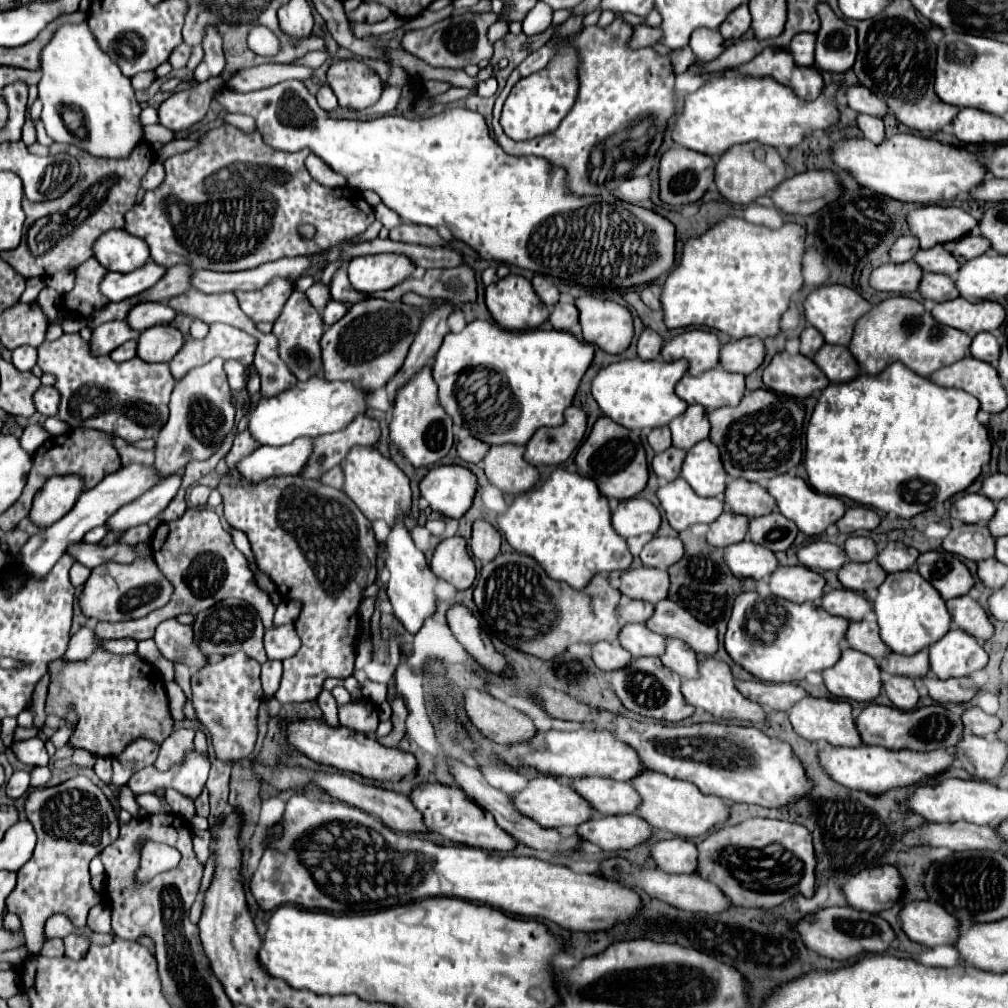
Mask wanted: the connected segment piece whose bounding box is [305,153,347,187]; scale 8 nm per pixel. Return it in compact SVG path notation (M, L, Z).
M313 153L307 157L305 167L307 167L309 175L311 175L317 183L321 183L321 185L325 185L325 187L345 187L345 183L347 183L345 177L341 177L341 175L335 173L335 171L331 171L329 167L325 167L325 163L321 163L321 159L315 157Z

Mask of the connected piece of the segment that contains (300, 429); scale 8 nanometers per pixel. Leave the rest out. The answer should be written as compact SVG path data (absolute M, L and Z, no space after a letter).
M311 377L309 381L297 381L291 389L273 397L261 397L257 405L247 411L247 431L259 445L287 445L297 437L317 437L339 431L355 415L365 411L365 393L349 381L323 381L323 377Z

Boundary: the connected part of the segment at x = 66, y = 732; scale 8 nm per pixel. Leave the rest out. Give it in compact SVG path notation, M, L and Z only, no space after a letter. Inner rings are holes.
M65 723L53 733L53 737L51 737L51 741L53 741L53 745L59 749L59 747L63 747L63 745L67 745L67 741L69 741L69 737L71 737L71 733L73 733L73 729L71 727L67 727Z

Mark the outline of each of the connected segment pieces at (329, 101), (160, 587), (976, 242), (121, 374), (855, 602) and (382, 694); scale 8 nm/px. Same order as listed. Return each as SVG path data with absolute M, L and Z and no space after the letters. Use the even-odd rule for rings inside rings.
M323 85L323 87L319 89L319 93L317 93L317 103L319 103L325 111L329 111L329 113L333 113L333 111L337 109L337 97L335 97L333 91L329 89L329 85Z
M137 557L133 563L127 565L111 561L95 567L85 583L79 601L87 617L95 617L99 621L127 621L145 617L147 613L167 605L171 595L173 583L163 575L153 557Z
M969 233L953 243L947 243L947 249L953 253L953 257L961 257L967 261L983 255L989 249L989 241L977 233Z
M79 333L63 335L57 341L39 345L39 367L55 375L55 387L61 393L59 419L69 427L97 429L103 433L119 435L127 443L157 437L169 417L169 397L175 379L167 363L147 363L133 357L125 363L115 363L109 355L91 355L89 345Z
M847 589L825 591L823 597L819 599L819 605L827 613L845 617L847 621L859 621L859 619L863 619L863 615L867 611L871 611L871 605L863 595L859 595L855 591L847 591Z
M355 671L353 675L355 675L355 677L359 679L359 683L363 685L363 697L365 697L365 699L373 701L373 705L381 705L381 703L387 701L387 691L389 691L389 687L387 687L385 683L373 683L373 681L369 681L363 671Z

